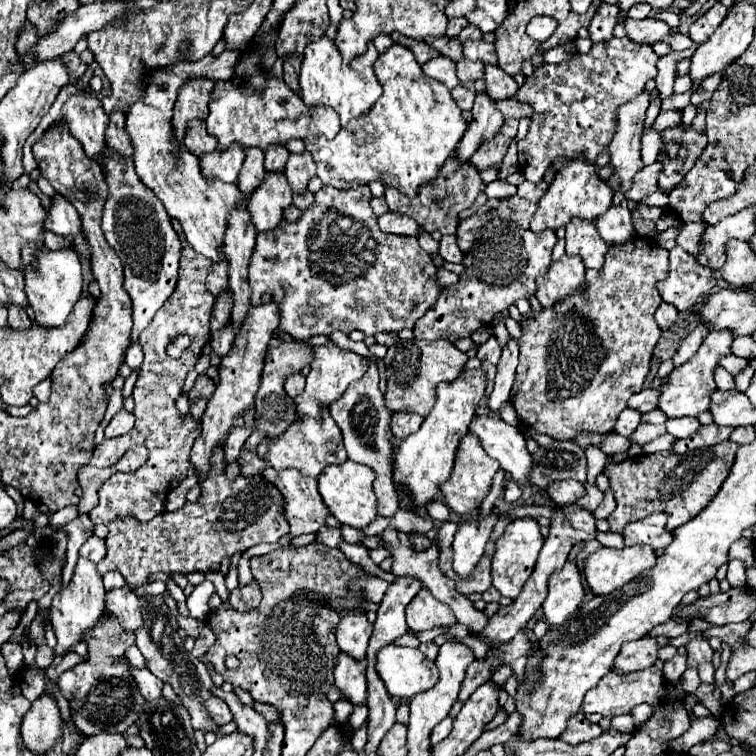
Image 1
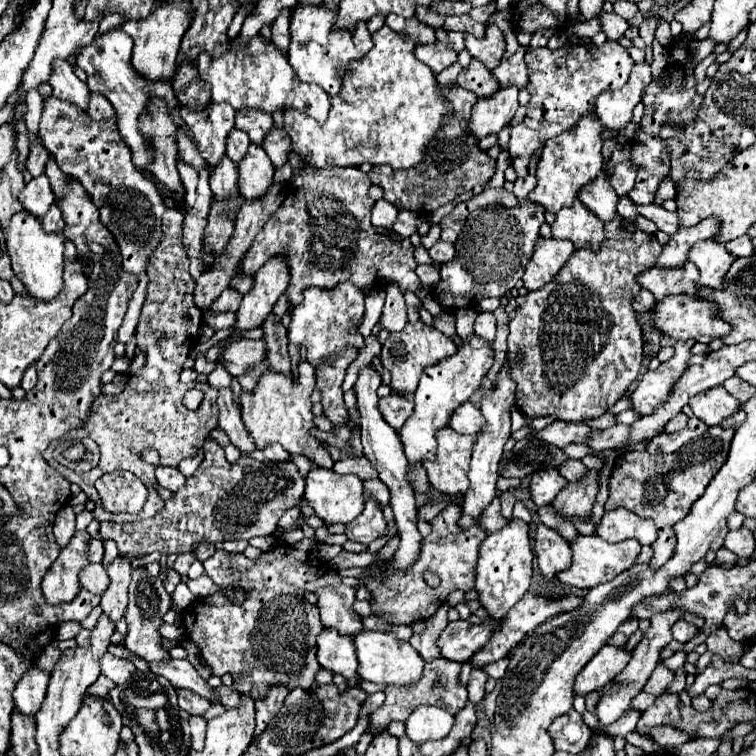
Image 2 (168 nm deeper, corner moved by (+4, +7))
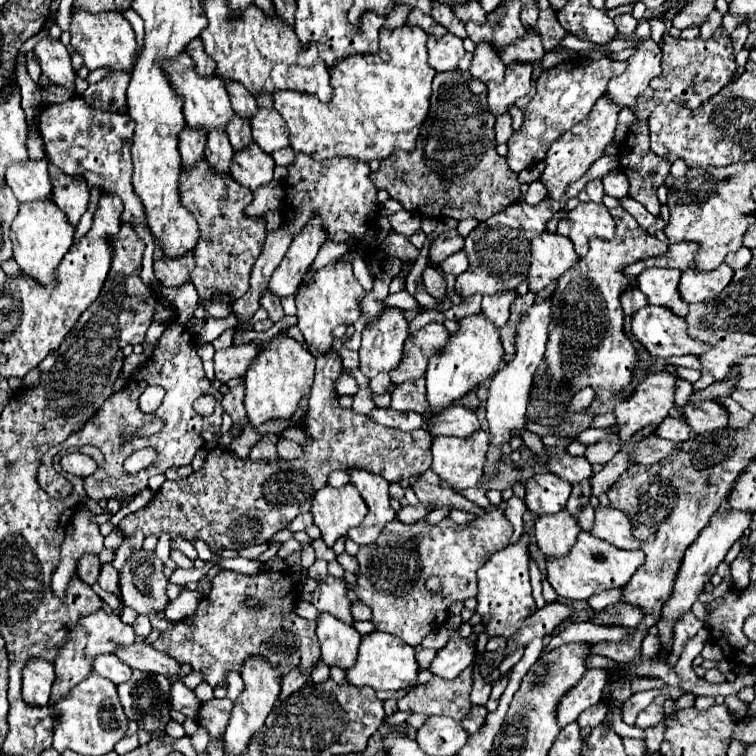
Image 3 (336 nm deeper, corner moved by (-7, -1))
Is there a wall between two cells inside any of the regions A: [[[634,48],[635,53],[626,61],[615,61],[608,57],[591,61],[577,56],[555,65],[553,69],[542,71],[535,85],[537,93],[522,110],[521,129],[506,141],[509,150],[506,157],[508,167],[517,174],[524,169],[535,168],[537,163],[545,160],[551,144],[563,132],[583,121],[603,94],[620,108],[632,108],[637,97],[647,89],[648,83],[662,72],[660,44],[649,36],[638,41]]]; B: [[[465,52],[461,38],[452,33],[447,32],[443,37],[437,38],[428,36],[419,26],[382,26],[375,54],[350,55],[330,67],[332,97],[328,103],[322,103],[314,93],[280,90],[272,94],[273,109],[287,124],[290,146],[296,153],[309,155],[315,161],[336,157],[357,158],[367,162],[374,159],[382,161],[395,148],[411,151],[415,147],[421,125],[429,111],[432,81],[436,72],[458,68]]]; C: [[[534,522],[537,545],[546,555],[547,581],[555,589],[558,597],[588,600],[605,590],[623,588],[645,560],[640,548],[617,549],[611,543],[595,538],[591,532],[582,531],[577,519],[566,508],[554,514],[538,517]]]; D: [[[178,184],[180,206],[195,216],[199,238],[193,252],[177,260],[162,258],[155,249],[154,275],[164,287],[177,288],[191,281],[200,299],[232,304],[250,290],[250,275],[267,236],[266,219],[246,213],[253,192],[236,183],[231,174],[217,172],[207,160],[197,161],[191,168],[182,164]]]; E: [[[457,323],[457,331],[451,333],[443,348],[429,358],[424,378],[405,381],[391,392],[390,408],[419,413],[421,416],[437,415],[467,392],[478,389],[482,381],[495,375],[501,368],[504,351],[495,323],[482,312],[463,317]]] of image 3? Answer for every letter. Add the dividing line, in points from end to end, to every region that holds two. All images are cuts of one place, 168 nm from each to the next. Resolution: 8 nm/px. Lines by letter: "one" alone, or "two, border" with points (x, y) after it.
A: two, border (626, 61), (626, 68), (607, 83), (606, 93)
B: two, border (428, 36), (426, 42), (427, 61), (435, 72)
C: two, border (581, 530), (575, 536), (574, 542), (565, 554), (559, 556), (548, 554), (546, 556)
D: two, border (192, 252), (194, 266), (190, 271), (189, 280)
E: two, border (424, 377), (425, 397), (429, 403), (429, 414)

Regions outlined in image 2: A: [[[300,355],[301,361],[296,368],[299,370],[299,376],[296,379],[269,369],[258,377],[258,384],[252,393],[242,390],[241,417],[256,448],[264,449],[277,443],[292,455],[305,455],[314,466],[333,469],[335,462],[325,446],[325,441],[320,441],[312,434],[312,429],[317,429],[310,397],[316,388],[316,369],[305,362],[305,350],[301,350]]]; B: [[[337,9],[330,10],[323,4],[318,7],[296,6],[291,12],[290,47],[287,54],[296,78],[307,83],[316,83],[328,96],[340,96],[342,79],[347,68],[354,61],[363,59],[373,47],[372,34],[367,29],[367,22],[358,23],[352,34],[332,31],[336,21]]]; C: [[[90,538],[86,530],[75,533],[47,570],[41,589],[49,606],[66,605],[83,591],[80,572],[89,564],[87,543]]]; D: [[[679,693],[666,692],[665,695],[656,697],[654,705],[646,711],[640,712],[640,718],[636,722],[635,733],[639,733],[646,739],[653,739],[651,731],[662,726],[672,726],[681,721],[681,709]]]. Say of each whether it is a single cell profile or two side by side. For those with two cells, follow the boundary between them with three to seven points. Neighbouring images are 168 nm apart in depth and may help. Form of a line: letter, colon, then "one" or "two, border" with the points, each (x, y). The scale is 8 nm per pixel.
A: one
B: one
C: one
D: one

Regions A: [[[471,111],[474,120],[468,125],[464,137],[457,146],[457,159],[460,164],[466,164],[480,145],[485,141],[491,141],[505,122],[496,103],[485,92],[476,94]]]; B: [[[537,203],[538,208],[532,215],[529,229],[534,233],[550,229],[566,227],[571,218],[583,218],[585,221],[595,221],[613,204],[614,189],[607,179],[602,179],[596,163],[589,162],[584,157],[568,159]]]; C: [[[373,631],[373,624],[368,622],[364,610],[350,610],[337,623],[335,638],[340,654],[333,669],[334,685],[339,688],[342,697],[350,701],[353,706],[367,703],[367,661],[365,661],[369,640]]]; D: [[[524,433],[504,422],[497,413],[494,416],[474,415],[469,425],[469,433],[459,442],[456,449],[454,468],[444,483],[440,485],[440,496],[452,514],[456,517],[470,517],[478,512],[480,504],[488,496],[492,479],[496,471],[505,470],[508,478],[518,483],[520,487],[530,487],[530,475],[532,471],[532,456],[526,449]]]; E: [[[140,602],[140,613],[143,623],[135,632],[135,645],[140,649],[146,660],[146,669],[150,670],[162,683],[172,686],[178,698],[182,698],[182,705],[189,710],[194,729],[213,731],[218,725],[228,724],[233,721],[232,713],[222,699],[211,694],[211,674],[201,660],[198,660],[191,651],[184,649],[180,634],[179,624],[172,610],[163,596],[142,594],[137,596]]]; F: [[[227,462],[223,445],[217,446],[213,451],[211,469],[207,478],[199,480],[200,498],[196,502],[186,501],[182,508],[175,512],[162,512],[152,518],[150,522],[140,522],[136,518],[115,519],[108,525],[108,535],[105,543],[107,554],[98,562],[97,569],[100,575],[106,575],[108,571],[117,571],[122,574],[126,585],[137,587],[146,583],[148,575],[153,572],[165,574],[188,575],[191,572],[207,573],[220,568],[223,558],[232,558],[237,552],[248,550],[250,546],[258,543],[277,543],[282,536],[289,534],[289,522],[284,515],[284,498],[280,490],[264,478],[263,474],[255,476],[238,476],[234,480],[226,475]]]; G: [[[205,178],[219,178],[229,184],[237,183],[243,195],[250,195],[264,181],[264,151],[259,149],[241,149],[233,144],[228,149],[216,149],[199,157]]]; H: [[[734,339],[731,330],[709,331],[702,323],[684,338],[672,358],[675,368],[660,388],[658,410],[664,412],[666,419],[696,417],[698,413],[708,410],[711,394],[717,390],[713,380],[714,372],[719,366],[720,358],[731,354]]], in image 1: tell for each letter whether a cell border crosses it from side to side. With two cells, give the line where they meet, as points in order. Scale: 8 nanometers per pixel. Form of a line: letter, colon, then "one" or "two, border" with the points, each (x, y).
A: one
B: one
C: two, border (341, 651), (356, 659), (364, 659)
D: two, border (469, 433), (471, 432), (477, 437), (483, 449), (500, 466)
E: two, border (212, 696), (202, 704), (204, 710), (217, 725)
F: one
G: two, border (244, 149), (243, 161), (238, 172), (237, 182)
H: two, border (709, 331), (696, 351), (686, 361), (675, 367)

